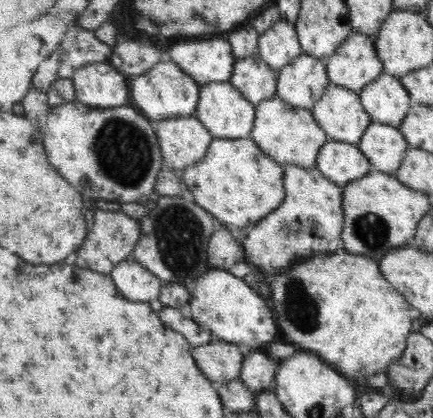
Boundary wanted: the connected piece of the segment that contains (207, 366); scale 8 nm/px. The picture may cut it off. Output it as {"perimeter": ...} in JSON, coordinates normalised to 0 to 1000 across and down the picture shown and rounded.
{"perimeter":[[[494,813],[485,823],[441,833],[467,892],[503,923],[531,909],[552,907],[561,866],[561,833],[545,823]]]}

